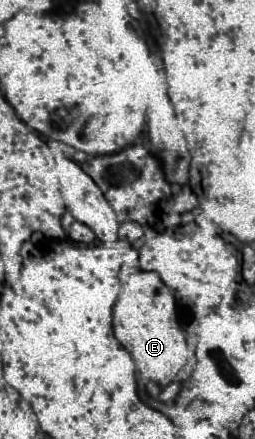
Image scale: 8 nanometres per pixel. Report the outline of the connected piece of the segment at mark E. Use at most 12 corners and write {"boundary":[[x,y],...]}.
{"boundary":[[131,273],[115,337],[141,375],[167,387],[189,347],[157,273]]}

